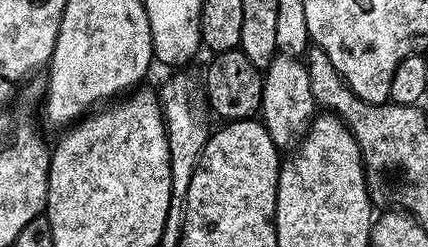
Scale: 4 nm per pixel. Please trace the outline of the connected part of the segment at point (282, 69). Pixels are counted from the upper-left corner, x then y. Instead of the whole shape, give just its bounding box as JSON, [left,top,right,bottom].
[259,53,315,149]

